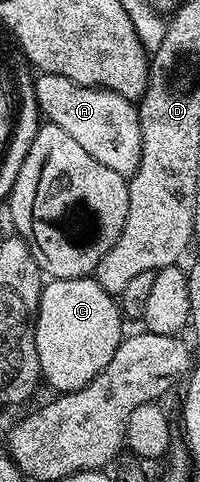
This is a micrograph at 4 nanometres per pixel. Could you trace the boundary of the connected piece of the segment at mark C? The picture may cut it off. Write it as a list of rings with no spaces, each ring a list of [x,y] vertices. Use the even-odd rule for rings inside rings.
[[[97,278],[85,279],[50,279],[40,293],[38,316],[34,322],[36,337],[36,353],[38,354],[38,370],[44,383],[54,390],[54,393],[65,393],[84,389],[112,361],[112,353],[122,343],[124,338],[124,316],[116,302],[115,296],[107,293],[98,284]]]

